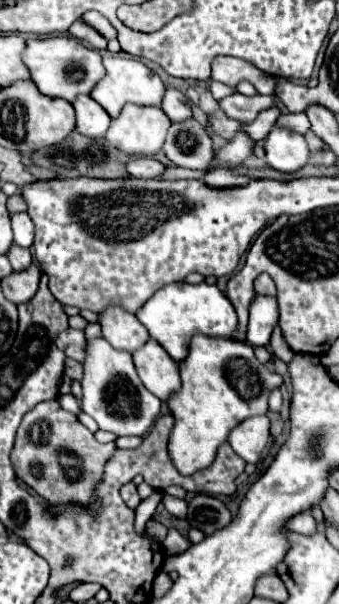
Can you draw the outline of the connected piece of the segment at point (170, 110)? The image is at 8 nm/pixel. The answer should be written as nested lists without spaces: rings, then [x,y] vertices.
[[[167,87],[165,89],[165,97],[161,101],[161,109],[165,111],[165,115],[171,119],[171,121],[185,121],[191,117],[191,105],[189,105],[189,99],[173,89],[173,87]]]

